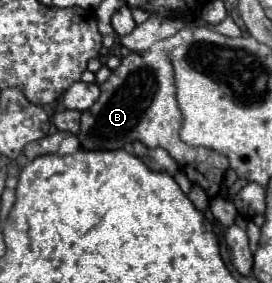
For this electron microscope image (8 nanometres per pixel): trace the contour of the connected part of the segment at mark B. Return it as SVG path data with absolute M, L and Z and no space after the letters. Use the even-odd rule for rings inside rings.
M162 50L130 52L122 58L120 66L110 74L110 78L100 84L100 98L96 104L82 114L82 126L78 140L84 150L118 150L134 140L140 140L148 148L164 148L182 166L192 184L198 186L218 186L224 172L228 170L228 158L202 148L188 146L180 140L182 112L176 100L174 68L170 56Z

